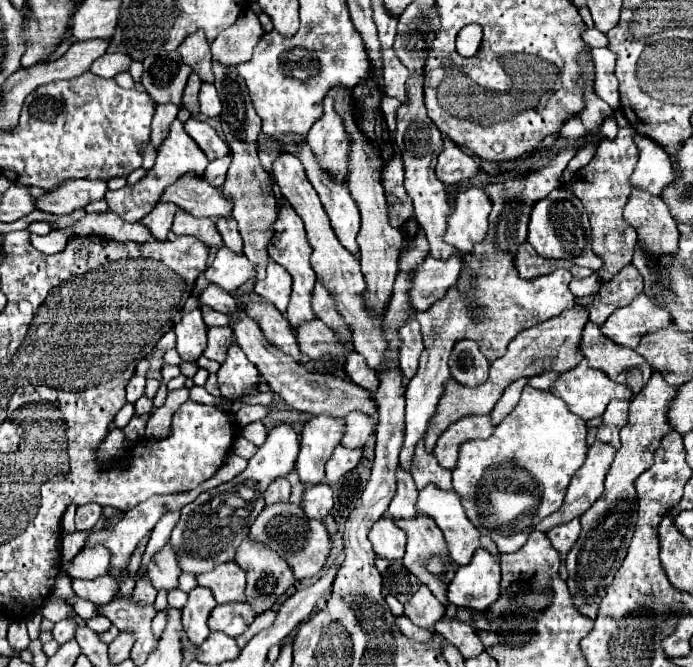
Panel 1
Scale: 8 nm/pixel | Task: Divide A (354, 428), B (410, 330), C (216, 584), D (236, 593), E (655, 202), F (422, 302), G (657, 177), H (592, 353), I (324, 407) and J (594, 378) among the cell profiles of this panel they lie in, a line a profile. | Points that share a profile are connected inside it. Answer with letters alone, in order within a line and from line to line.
A
B
C D
E
F
G
H
I
J

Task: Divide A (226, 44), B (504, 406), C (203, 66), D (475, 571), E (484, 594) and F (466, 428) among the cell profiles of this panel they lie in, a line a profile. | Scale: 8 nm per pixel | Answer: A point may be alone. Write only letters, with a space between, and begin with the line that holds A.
A
B
C
D E
F

